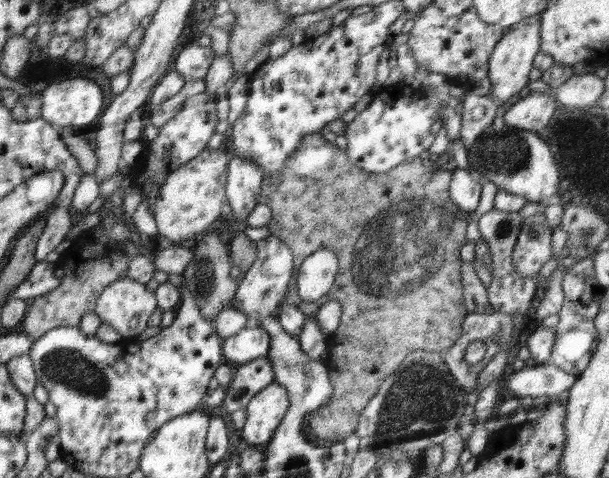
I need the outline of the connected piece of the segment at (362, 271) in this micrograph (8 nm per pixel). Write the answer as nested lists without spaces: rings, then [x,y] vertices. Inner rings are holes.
[[[314,133],[314,135],[305,137],[304,141],[298,145],[298,149],[286,159],[284,169],[280,169],[278,175],[274,175],[274,177],[264,177],[262,180],[262,187],[257,197],[258,203],[267,205],[272,210],[272,215],[274,215],[272,219],[270,219],[270,223],[267,224],[267,227],[271,235],[282,240],[293,253],[294,269],[292,270],[291,280],[288,282],[288,289],[286,290],[286,294],[284,294],[284,301],[274,310],[274,317],[276,317],[276,319],[278,319],[280,308],[284,304],[298,307],[300,311],[303,311],[308,316],[311,314],[314,315],[317,309],[320,309],[320,307],[328,301],[328,299],[318,299],[307,302],[302,300],[298,295],[296,276],[298,276],[299,267],[302,265],[302,261],[306,260],[306,257],[309,257],[314,251],[322,248],[330,249],[336,255],[336,258],[346,257],[346,253],[350,253],[350,249],[354,249],[354,262],[350,265],[350,269],[346,269],[346,273],[350,273],[350,279],[348,279],[348,281],[342,281],[342,277],[336,277],[336,283],[334,283],[334,285],[338,285],[338,287],[329,289],[330,295],[332,295],[332,293],[338,293],[338,301],[340,301],[342,305],[342,317],[338,329],[336,329],[332,335],[328,335],[328,337],[325,338],[328,355],[328,358],[325,360],[325,365],[326,370],[328,370],[328,376],[330,376],[332,390],[335,390],[335,393],[332,393],[332,399],[330,399],[324,407],[310,411],[305,421],[305,428],[310,427],[312,435],[320,439],[320,442],[325,446],[344,442],[346,437],[355,433],[362,409],[364,409],[368,401],[374,397],[374,394],[378,391],[380,385],[382,385],[384,379],[390,374],[395,373],[395,369],[402,363],[402,359],[404,359],[406,355],[410,355],[410,353],[416,351],[416,349],[443,353],[447,349],[450,349],[450,347],[454,345],[454,341],[462,335],[462,322],[468,314],[468,308],[464,306],[465,301],[464,296],[462,296],[464,286],[462,286],[462,282],[460,282],[460,273],[462,273],[460,269],[462,269],[463,261],[462,258],[460,258],[459,252],[461,251],[460,248],[467,243],[465,233],[466,227],[468,227],[468,223],[470,222],[470,212],[458,207],[450,199],[450,183],[452,177],[454,177],[454,171],[436,171],[429,169],[422,164],[422,160],[423,156],[414,157],[390,169],[390,171],[365,176],[362,171],[348,160],[346,150],[344,151],[344,149],[340,149],[331,142],[326,141],[321,134]]]

